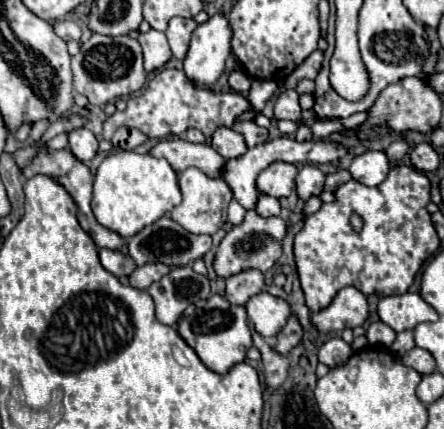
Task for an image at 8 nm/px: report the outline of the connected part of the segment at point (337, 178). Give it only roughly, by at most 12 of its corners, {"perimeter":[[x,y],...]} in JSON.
{"perimeter":[[337,171],[326,176],[324,190],[335,192],[349,181],[349,171]]}

